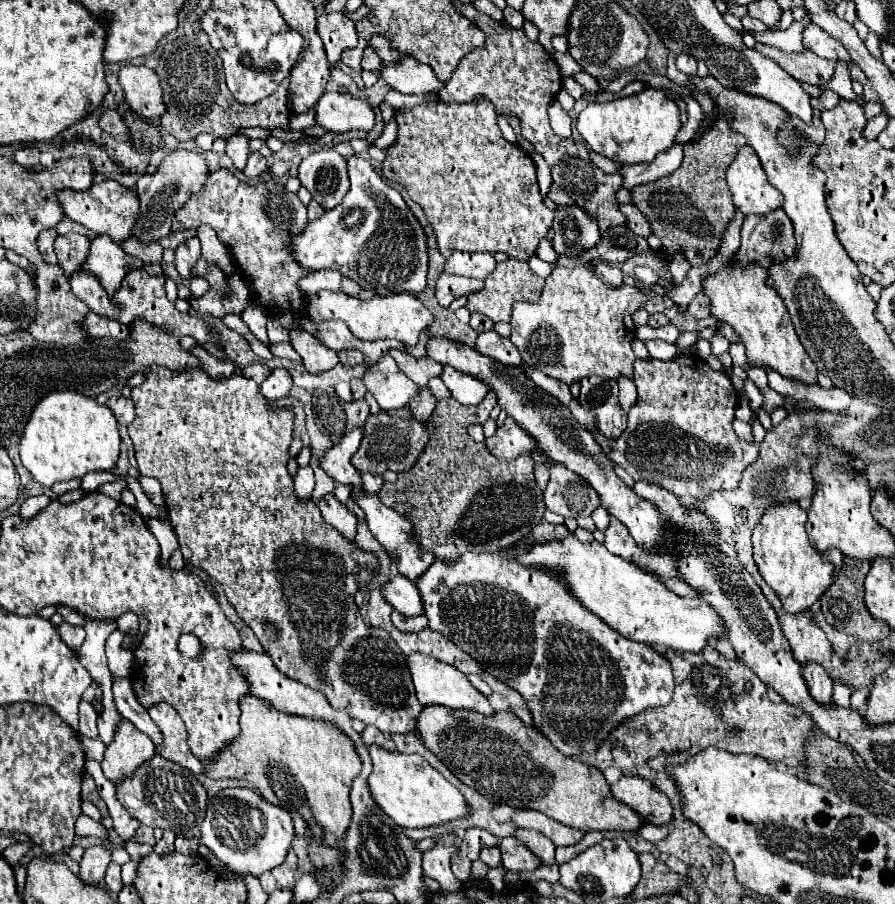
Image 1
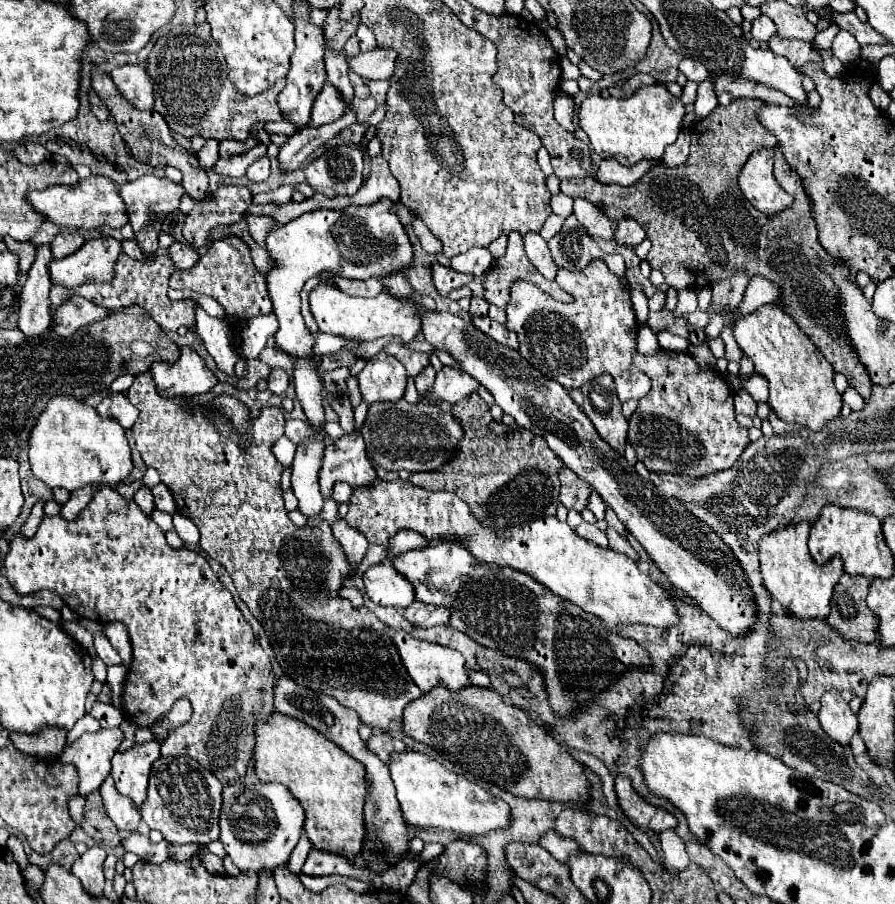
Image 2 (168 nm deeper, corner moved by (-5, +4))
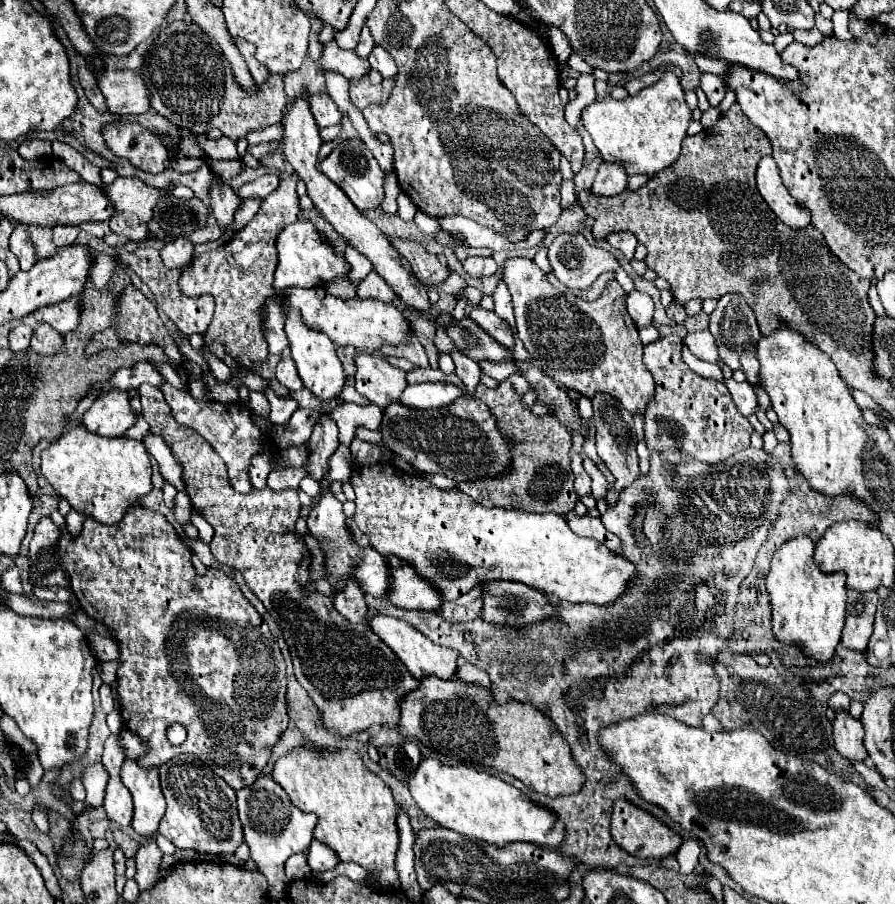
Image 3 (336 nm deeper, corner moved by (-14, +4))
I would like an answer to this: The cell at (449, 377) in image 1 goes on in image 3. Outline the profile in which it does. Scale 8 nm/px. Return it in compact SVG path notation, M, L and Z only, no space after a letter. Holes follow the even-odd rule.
M448 381L436 383L422 383L422 385L408 385L400 397L400 403L416 409L430 409L430 407L444 407L462 397L462 389Z

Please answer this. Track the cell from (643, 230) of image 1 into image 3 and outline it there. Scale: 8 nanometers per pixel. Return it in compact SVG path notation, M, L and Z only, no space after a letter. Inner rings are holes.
M630 231L612 233L612 235L608 237L608 243L610 243L614 249L620 249L628 261L634 259L634 249L636 249L636 245L638 245L638 239L634 237L634 233L630 233Z

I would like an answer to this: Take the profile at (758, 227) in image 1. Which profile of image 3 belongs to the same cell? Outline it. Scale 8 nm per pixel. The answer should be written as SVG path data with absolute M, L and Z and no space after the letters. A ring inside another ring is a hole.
M728 293L724 295L716 309L710 314L710 333L716 337L716 345L720 349L720 357L732 369L742 369L746 373L748 383L760 383L758 379L758 361L756 361L756 343L760 341L760 329L754 317L754 311L748 307L742 295Z

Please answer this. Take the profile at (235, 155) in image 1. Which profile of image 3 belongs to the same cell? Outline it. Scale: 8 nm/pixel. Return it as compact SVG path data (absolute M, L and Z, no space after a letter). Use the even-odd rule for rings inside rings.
M182 129L182 137L196 137L198 143L200 143L200 147L212 159L236 159L238 157L236 143L230 141L228 137L222 137L218 141L212 141L212 139L206 139L206 135L194 135L194 133L184 131L184 129Z

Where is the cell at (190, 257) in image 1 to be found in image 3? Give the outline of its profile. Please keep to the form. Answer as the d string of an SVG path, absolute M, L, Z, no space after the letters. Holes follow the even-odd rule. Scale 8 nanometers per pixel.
M178 237L170 243L166 243L164 249L160 251L160 255L168 269L182 269L182 267L190 265L190 261L194 257L194 243L186 237Z

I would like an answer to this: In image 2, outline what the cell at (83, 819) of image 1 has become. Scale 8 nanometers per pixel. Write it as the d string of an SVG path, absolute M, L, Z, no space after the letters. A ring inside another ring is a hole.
M73 795L73 797L69 799L69 813L71 813L71 819L73 819L77 825L81 825L81 821L83 821L83 807L85 807L85 797Z

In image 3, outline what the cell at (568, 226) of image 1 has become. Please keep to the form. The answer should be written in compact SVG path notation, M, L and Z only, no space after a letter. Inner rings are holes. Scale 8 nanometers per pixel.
M560 233L552 241L552 245L548 249L548 259L550 259L550 265L552 265L552 273L558 277L560 283L564 283L570 289L588 289L596 281L598 275L602 275L606 271L612 271L612 273L616 273L616 277L620 279L620 285L628 293L634 291L634 281L628 277L628 273L624 271L624 267L620 265L620 261L610 251L590 245L582 233L576 233L576 235Z

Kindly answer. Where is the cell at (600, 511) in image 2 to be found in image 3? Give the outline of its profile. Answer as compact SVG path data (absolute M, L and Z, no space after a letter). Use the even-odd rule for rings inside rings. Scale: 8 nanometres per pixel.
M584 457L584 469L592 479L592 497L594 499L604 499L606 491L608 491L608 483L606 483L604 475L598 471L598 467L588 457Z

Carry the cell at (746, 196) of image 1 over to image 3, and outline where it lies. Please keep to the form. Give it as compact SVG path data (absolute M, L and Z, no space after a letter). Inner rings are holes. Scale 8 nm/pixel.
M770 155L760 159L756 169L756 183L760 195L784 225L788 225L790 229L802 229L810 225L810 215L806 213L806 209L800 209L790 197L778 173L776 161Z

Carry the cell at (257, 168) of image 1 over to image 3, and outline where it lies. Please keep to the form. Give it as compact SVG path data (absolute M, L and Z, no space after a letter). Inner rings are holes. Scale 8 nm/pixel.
M266 173L266 175L258 177L256 181L242 185L240 191L238 191L238 195L242 199L246 199L246 197L268 197L278 187L278 181L280 179L278 179L276 173Z

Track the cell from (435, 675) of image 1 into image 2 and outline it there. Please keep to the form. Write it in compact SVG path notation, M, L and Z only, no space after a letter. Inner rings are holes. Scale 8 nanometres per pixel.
M395 631L393 633L393 643L397 645L397 651L401 653L401 661L407 669L407 673L411 675L413 683L423 691L431 691L437 683L443 683L449 691L459 691L465 685L469 685L469 677L465 671L465 659L459 651L437 645L437 643L429 643L429 641L421 641L421 639L413 639L409 633L405 631Z

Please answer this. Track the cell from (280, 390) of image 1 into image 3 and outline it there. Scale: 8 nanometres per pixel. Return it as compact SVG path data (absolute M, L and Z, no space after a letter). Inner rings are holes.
M288 351L282 353L282 359L280 359L280 363L276 365L276 379L278 379L290 393L294 393L294 391L298 391L298 389L304 387L302 381L298 381L298 371L296 371L296 365L294 365L294 361L292 361L292 357L290 357Z

